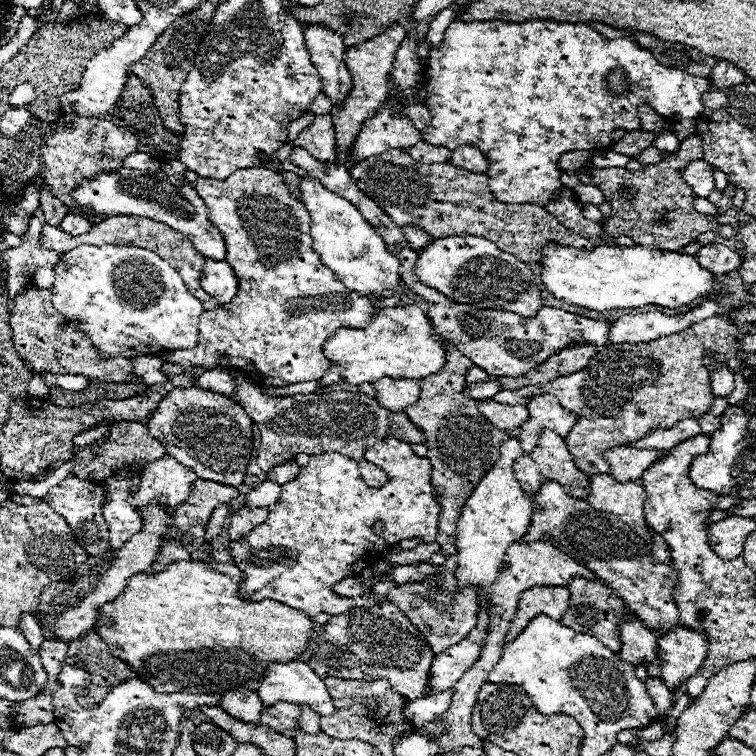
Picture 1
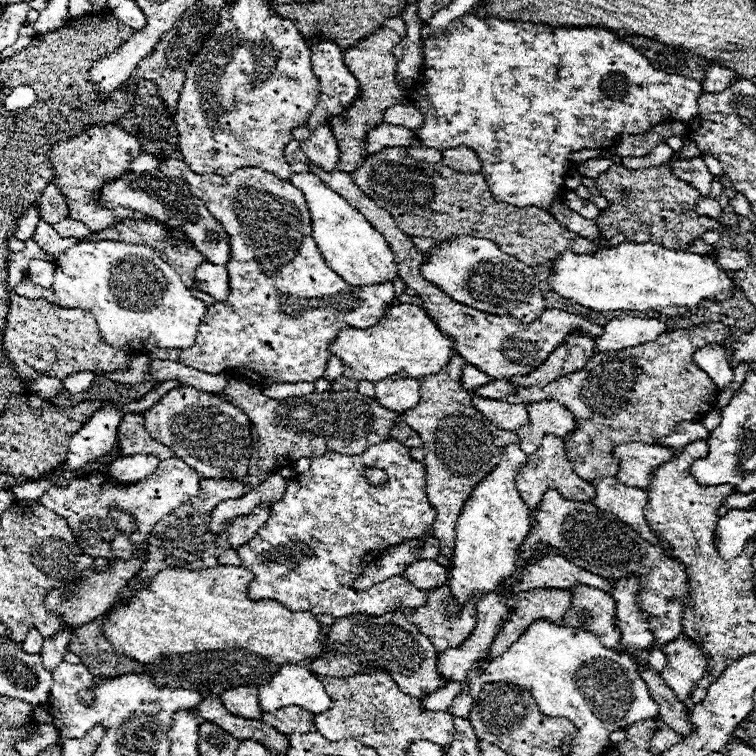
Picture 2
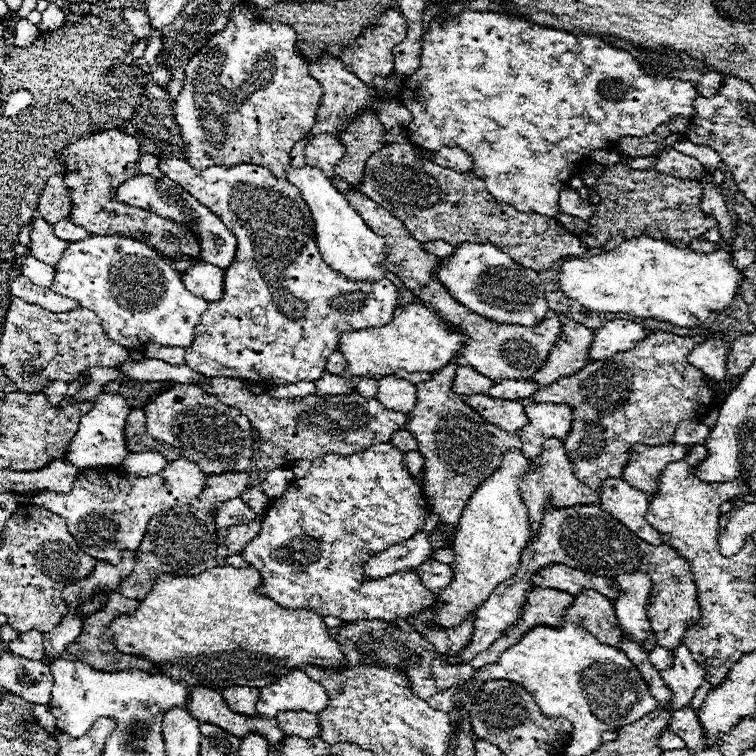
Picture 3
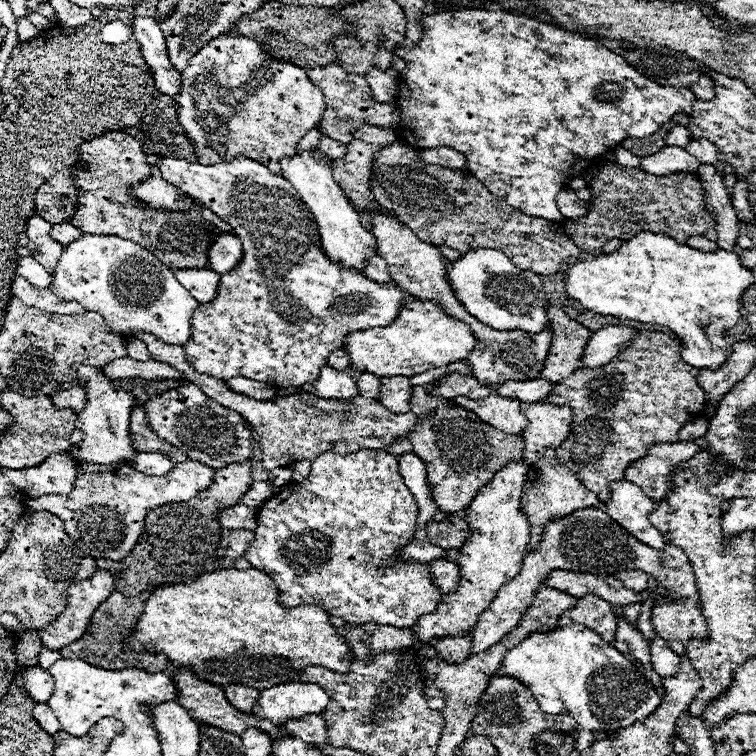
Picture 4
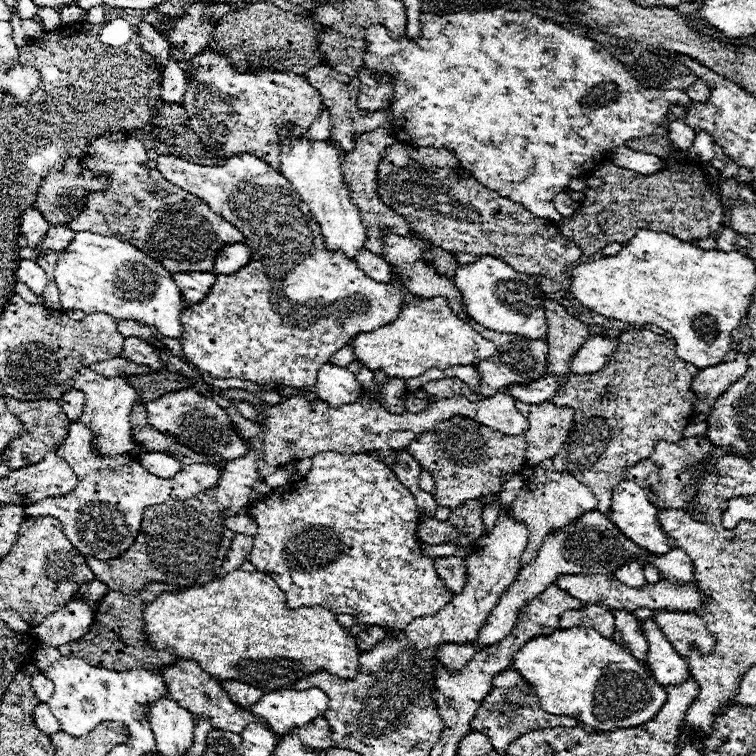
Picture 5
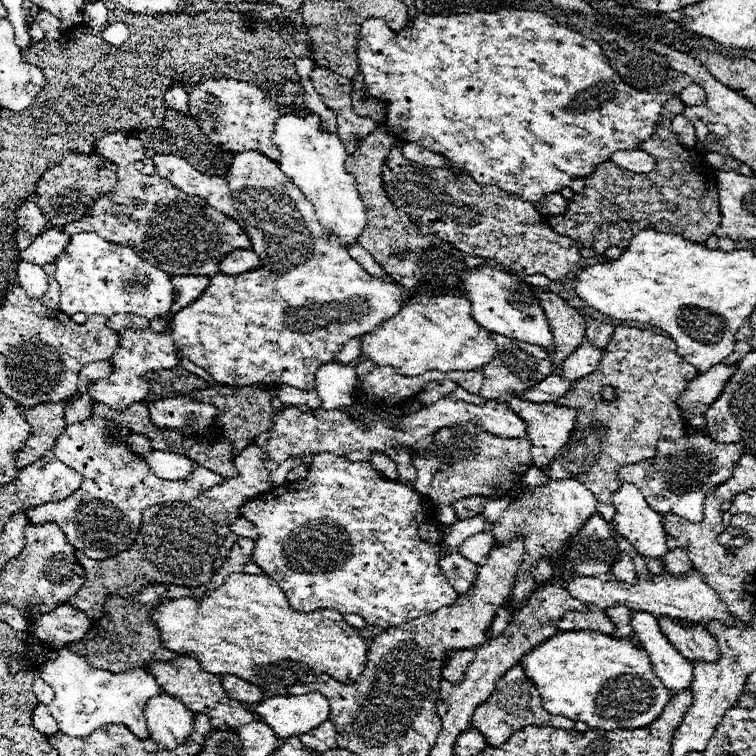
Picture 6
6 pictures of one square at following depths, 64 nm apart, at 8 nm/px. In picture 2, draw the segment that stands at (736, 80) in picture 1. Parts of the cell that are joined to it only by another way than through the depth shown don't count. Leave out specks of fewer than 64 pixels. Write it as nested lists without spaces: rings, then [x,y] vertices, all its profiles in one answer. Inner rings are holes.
[[[710,66],[706,70],[706,76],[702,80],[704,84],[704,94],[712,94],[712,92],[722,92],[724,88],[728,88],[728,84],[736,80],[736,74],[730,70],[730,68],[724,68],[724,66]]]

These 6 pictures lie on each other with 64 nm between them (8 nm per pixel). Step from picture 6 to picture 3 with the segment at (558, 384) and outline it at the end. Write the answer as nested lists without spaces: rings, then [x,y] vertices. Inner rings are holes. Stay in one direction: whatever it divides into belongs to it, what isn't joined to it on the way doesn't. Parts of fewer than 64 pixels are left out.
[[[502,380],[498,384],[494,384],[486,394],[488,396],[496,396],[496,398],[506,398],[506,400],[526,400],[532,398],[542,386],[536,382],[528,382],[528,380]]]

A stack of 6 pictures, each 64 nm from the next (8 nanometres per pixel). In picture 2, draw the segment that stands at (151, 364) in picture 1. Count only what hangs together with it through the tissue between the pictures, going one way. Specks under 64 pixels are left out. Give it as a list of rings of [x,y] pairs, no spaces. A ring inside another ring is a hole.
[[[140,354],[132,360],[132,364],[126,371],[114,371],[108,373],[98,373],[96,377],[104,377],[123,384],[136,384],[140,382],[148,382],[148,380],[154,380],[146,368],[150,364],[150,358],[146,354]]]

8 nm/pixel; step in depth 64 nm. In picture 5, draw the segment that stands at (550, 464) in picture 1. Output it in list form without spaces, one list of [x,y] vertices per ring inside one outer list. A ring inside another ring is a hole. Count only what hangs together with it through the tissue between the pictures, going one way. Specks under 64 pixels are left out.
[[[544,460],[542,464],[534,466],[534,474],[524,484],[524,492],[520,492],[520,496],[512,502],[512,508],[508,512],[514,520],[520,520],[528,528],[530,540],[528,540],[528,546],[522,556],[522,566],[532,562],[532,558],[538,554],[544,538],[548,536],[548,532],[552,532],[552,530],[558,532],[560,528],[566,528],[568,524],[576,522],[584,512],[590,512],[596,508],[598,508],[598,500],[590,492],[590,488],[584,486],[582,482],[578,482],[570,474],[556,472],[552,466],[552,460]]]

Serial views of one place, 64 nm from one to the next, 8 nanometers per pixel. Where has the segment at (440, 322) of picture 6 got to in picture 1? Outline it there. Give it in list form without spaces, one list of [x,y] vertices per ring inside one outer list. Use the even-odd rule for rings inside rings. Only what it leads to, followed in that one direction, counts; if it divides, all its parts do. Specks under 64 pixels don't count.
[[[414,304],[382,308],[366,328],[340,328],[326,340],[324,354],[340,366],[342,380],[350,384],[378,382],[384,376],[420,380],[440,372],[446,362],[444,342],[434,334],[430,318]]]

